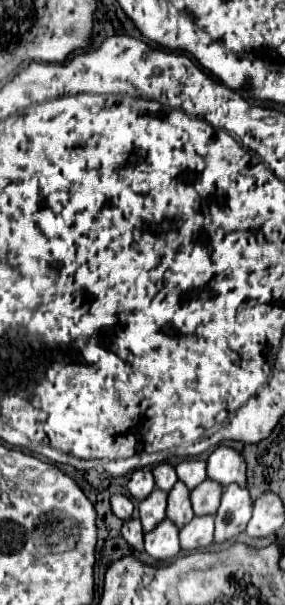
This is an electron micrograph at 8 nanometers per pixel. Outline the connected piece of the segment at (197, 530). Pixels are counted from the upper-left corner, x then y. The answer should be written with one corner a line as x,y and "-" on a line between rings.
195,516
181,532
179,542
183,552
199,552
213,542
213,516

